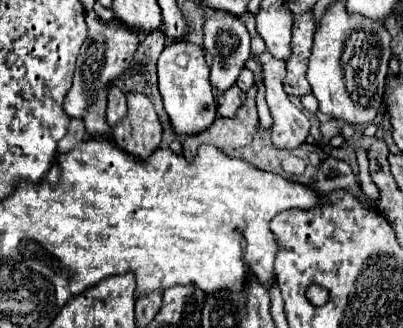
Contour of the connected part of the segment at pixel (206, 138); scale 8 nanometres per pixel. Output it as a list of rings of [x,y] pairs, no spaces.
[[[253,86],[253,88],[249,88],[247,100],[237,110],[235,118],[217,118],[207,130],[203,130],[195,136],[185,136],[183,138],[185,160],[191,162],[201,144],[213,144],[219,150],[249,146],[253,142],[253,136],[255,136],[257,128],[259,128],[255,96],[257,96],[257,88]]]

